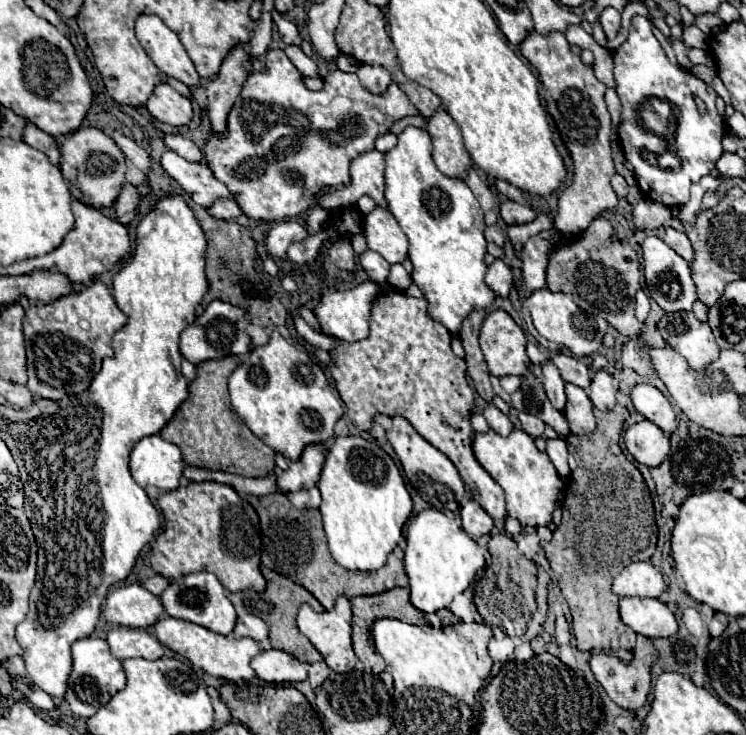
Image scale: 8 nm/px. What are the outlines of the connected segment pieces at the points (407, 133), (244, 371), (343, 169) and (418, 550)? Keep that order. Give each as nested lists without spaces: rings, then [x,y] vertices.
[[[407,126],[395,148],[385,156],[385,200],[401,230],[409,238],[409,258],[413,262],[411,278],[429,300],[429,316],[439,320],[451,334],[459,332],[463,318],[473,310],[485,310],[495,300],[485,284],[483,210],[471,188],[437,170],[431,158],[431,138],[425,130]]]
[[[273,332],[265,346],[253,348],[229,378],[231,406],[247,428],[287,460],[299,460],[305,446],[329,444],[335,422],[343,418],[345,406],[321,366],[297,346]]]
[[[269,50],[267,56],[265,56],[265,62],[263,62],[263,70],[259,72],[251,72],[241,88],[241,94],[235,102],[235,106],[231,108],[229,112],[229,118],[227,118],[227,136],[223,140],[213,140],[207,144],[205,148],[205,158],[207,158],[207,166],[209,170],[213,172],[213,176],[217,180],[221,180],[227,190],[231,190],[231,194],[235,194],[235,202],[239,204],[239,208],[243,210],[245,216],[253,218],[253,220],[263,220],[263,222],[279,222],[283,218],[291,218],[291,216],[299,216],[301,212],[309,210],[311,204],[315,204],[315,196],[321,192],[321,188],[325,186],[343,186],[343,184],[349,184],[349,164],[353,158],[357,158],[359,154],[365,154],[365,152],[371,152],[375,148],[375,138],[389,132],[391,124],[399,118],[405,118],[405,116],[415,116],[417,110],[415,106],[409,102],[409,98],[399,90],[399,86],[395,82],[391,82],[389,90],[383,94],[383,96],[377,96],[377,94],[371,94],[367,90],[361,88],[359,80],[355,74],[345,74],[345,72],[331,72],[327,78],[325,78],[325,86],[323,90],[319,92],[313,92],[309,88],[305,88],[301,76],[297,74],[297,68],[289,62],[289,58],[285,56],[283,50]]]
[[[427,508],[407,524],[405,570],[411,584],[411,604],[421,612],[447,608],[451,600],[465,592],[475,574],[485,566],[485,550],[449,516]]]

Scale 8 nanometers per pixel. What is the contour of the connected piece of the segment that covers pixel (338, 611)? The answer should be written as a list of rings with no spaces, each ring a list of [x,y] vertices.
[[[345,596],[337,598],[337,604],[331,612],[327,612],[327,610],[313,612],[307,604],[303,604],[299,608],[299,614],[297,614],[297,626],[309,638],[309,642],[317,648],[317,652],[323,656],[323,660],[327,662],[327,666],[333,672],[345,674],[345,672],[351,672],[355,668],[357,656],[355,656],[353,646],[351,646],[351,604]]]

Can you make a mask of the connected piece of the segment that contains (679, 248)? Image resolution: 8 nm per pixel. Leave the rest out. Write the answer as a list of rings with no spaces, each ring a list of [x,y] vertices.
[[[667,228],[667,230],[665,230],[663,240],[665,240],[665,244],[667,244],[667,246],[671,246],[679,256],[683,256],[689,264],[693,262],[695,252],[693,252],[693,248],[691,248],[689,238],[687,238],[683,232],[677,232],[677,230],[673,230],[673,228]]]

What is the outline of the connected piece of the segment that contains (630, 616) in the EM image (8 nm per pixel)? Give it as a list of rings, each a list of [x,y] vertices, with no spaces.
[[[621,598],[621,620],[645,638],[665,638],[677,632],[677,620],[673,612],[655,598]]]

